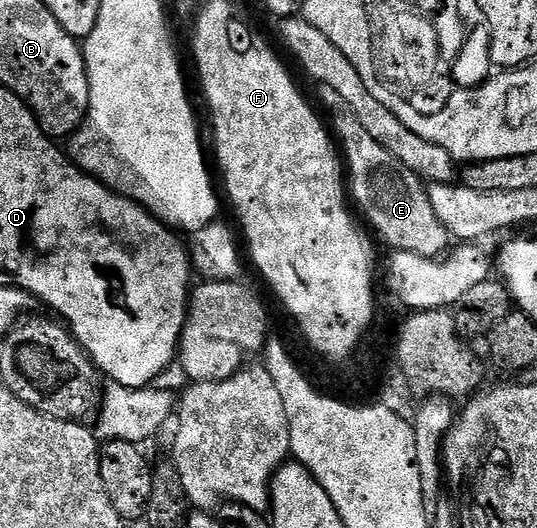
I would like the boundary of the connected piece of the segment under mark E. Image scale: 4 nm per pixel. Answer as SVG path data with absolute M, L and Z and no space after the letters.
M322 88L320 94L323 106L334 119L333 131L336 136L338 131L340 152L348 173L349 195L353 203L354 200L358 203L367 222L378 231L378 236L384 243L391 244L391 249L411 251L412 254L431 258L441 257L451 247L452 238L437 217L438 208L426 193L427 185L412 170L392 158L392 154L388 154L388 150L384 150L384 146L380 146L380 142L376 142L376 138L372 138L372 134L368 134L364 126L360 126L360 122L352 114L352 110L348 110L344 98L340 98L336 90Z

